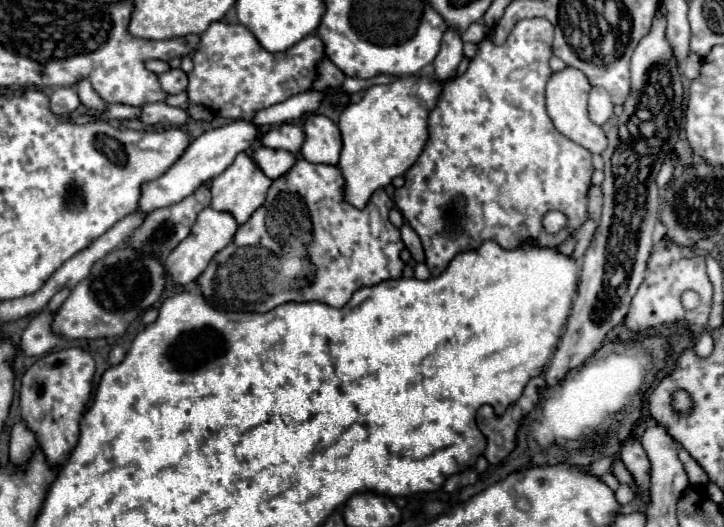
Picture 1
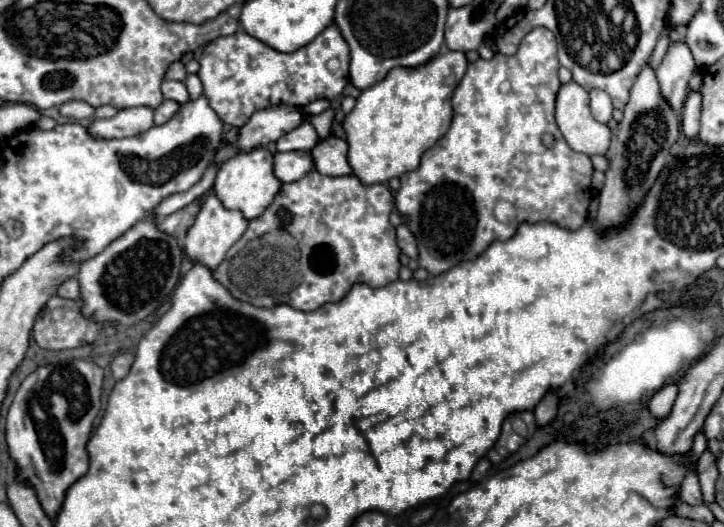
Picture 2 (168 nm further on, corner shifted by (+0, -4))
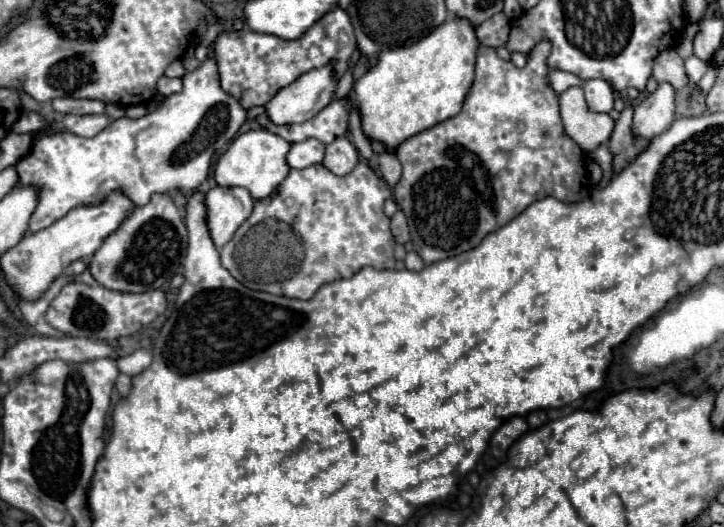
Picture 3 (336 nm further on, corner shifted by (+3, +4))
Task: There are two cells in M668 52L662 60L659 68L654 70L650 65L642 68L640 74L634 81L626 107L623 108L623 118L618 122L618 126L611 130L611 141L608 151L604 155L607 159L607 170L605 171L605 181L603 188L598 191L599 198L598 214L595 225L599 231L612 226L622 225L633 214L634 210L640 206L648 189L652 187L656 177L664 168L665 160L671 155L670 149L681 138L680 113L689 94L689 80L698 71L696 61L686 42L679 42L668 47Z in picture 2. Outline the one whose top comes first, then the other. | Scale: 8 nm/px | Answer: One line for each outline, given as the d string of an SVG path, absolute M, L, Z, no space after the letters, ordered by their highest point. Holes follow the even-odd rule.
M686 42L668 47L659 68L655 70L660 94L673 112L681 113L689 94L689 80L698 71L696 61Z
M650 65L642 68L634 81L623 114L618 126L611 130L610 146L604 155L607 170L603 188L597 193L600 204L595 220L599 231L628 221L660 175L665 160L671 155L671 147L679 142L678 134L681 138L680 114L673 112L662 98L655 70Z

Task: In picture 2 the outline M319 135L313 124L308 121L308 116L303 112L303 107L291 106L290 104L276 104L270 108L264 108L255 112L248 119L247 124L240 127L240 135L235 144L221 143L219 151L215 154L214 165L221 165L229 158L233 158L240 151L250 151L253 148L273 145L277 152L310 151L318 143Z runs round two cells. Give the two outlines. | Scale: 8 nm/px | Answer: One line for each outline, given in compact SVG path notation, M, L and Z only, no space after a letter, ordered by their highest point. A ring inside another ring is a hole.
M276 104L255 112L247 124L240 127L240 135L235 144L221 143L213 164L221 165L240 151L260 147L270 148L280 137L307 120L308 116L303 112L303 107L290 104Z
M310 121L280 137L273 145L277 152L310 151L318 143L319 135Z

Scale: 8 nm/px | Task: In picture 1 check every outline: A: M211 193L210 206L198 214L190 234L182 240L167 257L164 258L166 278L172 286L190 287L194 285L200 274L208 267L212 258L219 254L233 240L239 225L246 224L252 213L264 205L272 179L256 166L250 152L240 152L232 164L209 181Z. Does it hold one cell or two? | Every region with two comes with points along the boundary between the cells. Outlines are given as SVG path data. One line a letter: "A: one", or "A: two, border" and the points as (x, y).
A: two, border (209, 207), (218, 211), (225, 211), (239, 224)

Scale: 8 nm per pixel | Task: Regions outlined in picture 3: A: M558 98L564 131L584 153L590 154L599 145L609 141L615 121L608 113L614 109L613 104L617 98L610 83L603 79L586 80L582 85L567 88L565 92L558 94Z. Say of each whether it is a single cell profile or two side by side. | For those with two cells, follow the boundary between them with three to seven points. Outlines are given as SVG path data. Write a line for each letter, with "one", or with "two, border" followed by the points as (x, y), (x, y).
A: two, border (582, 85), (586, 105), (595, 112), (607, 113)

